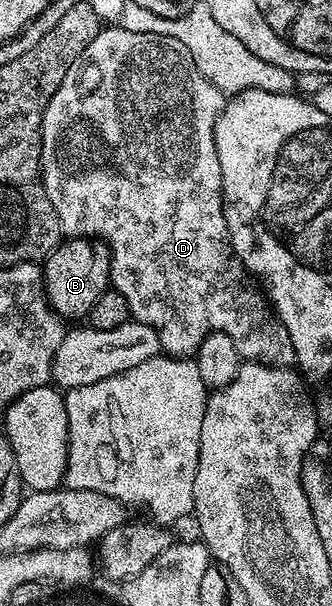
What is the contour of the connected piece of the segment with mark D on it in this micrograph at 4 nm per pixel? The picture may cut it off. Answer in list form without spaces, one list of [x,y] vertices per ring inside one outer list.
[[[119,25],[105,26],[98,37],[94,37],[94,41],[82,49],[70,69],[66,69],[66,77],[62,77],[58,93],[54,93],[54,97],[50,97],[50,105],[46,105],[40,126],[40,180],[44,182],[50,205],[54,205],[54,213],[58,213],[60,229],[65,236],[102,239],[112,248],[111,290],[126,297],[128,313],[133,320],[152,326],[157,331],[163,354],[173,357],[195,356],[211,331],[221,331],[230,337],[230,341],[234,341],[234,349],[238,349],[241,360],[271,367],[295,368],[294,341],[290,341],[286,325],[282,325],[265,292],[257,286],[253,276],[248,274],[234,253],[228,236],[222,193],[222,165],[218,165],[218,149],[214,145],[214,125],[225,102],[224,92],[218,90],[206,77],[202,77],[198,65],[194,65],[194,57],[190,57],[182,41],[174,41],[174,37],[162,37],[158,33],[130,33],[130,29]]]

